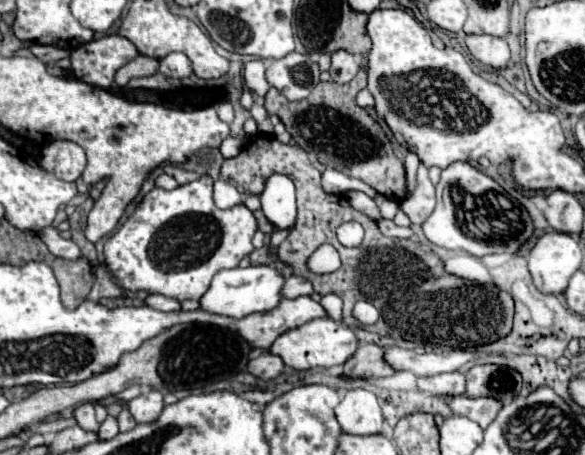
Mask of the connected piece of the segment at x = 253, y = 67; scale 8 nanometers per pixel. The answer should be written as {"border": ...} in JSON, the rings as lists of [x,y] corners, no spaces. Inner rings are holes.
{"border":[[[250,60],[244,64],[244,84],[258,96],[264,96],[268,92],[268,82],[264,78],[264,62],[262,60]]]}

